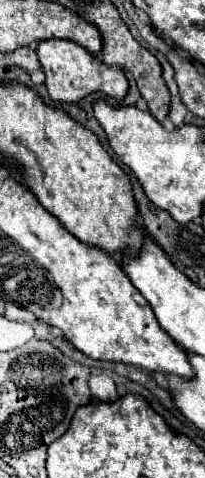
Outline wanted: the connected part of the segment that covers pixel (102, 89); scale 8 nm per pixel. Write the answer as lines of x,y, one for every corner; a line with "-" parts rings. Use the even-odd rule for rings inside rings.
47,39
37,43
37,57
41,61
43,73
45,73
45,85
49,91
49,97
63,103
77,103
89,93
105,93
113,99
123,99
127,93
127,79
121,67
109,67
101,63
95,55
85,51
81,45
73,41
59,41
59,39

